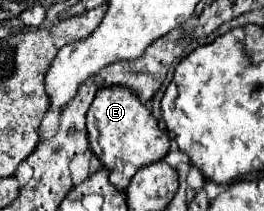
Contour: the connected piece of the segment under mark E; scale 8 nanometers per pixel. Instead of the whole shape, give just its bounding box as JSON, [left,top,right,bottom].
[86,85,170,189]

